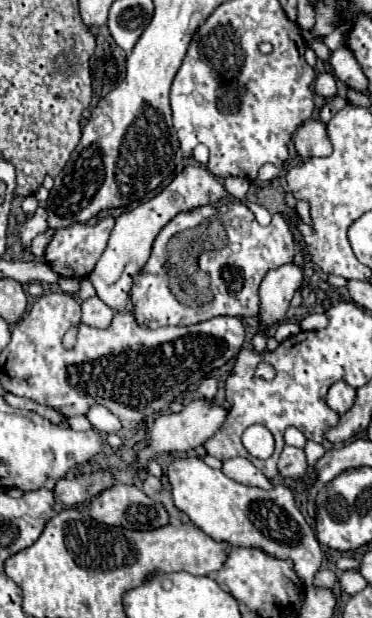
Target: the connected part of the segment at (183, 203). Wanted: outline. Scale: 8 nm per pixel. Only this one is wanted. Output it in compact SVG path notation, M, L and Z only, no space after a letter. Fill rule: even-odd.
M187 164L167 188L163 188L155 198L135 206L133 210L123 212L115 220L115 228L111 230L109 244L105 248L105 254L99 258L95 270L91 272L89 280L97 290L97 296L115 312L123 312L129 302L129 292L133 286L133 276L147 264L151 256L151 246L155 236L161 232L161 228L179 212L187 212L201 206L211 206L221 200L227 200L229 192L223 188L219 178L211 174L205 166L199 164ZM113 278L113 280L107 280Z

